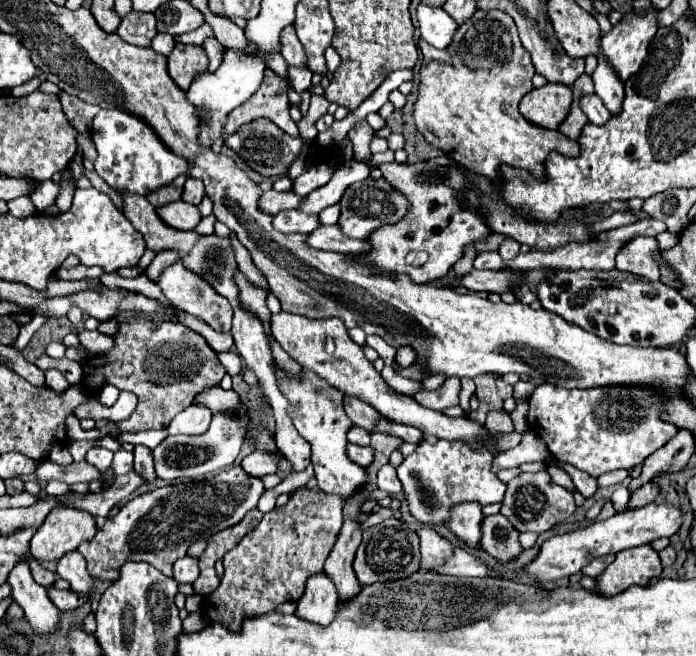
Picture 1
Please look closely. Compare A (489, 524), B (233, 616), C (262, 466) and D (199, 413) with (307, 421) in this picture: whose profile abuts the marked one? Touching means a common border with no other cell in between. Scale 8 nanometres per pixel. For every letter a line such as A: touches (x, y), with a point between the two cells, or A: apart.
A: apart
B: touches (331, 492)
C: apart
D: apart

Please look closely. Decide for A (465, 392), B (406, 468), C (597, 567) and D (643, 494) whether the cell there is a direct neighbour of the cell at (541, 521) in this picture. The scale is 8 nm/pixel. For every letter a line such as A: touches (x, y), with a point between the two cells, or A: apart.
A: apart
B: touches (505, 493)
C: apart
D: apart

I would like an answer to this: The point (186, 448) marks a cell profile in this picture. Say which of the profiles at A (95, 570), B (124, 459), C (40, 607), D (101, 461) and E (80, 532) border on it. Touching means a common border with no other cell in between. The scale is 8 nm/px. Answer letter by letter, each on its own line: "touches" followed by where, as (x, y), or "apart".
A: touches (219, 471)
B: apart
C: apart
D: apart
E: apart

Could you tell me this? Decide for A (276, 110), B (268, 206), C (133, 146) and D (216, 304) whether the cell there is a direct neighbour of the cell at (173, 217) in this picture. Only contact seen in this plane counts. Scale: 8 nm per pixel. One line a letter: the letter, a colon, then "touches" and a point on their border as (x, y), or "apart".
A: apart
B: apart
C: apart
D: apart

